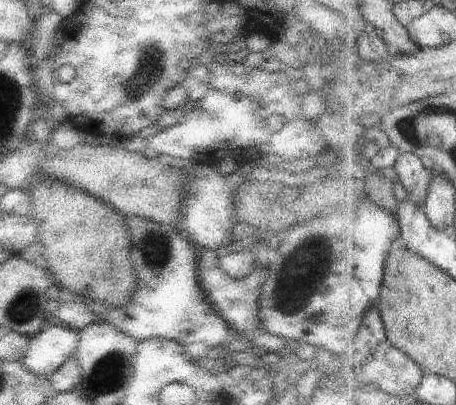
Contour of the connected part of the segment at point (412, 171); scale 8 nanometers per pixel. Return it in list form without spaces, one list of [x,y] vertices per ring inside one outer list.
[[[401,152],[393,169],[408,191],[408,200],[424,208],[430,194],[430,186],[434,184],[434,178],[438,174],[436,169],[426,168],[420,157],[418,154]]]

